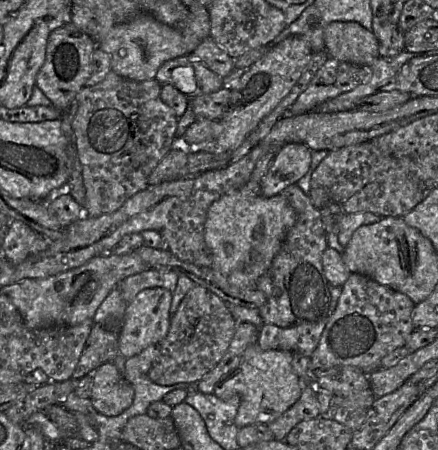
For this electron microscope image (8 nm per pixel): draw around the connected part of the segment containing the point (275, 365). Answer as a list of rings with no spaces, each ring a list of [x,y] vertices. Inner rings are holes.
[[[257,343],[249,346],[240,362],[215,387],[214,394],[226,400],[233,395],[241,398],[235,424],[237,427],[263,423],[269,424],[290,408],[301,396],[304,382],[292,368],[292,355],[286,350],[263,350]]]

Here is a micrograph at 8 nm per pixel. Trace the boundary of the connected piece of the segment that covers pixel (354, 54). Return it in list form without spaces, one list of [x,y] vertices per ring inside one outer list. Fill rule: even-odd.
[[[332,22],[323,33],[326,52],[330,58],[359,66],[370,66],[380,58],[378,40],[372,31],[357,22]]]

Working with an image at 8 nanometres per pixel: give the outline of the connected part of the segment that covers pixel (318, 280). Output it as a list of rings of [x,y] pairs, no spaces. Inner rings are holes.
[[[296,184],[285,188],[281,195],[286,198],[296,212],[296,223],[287,232],[282,247],[273,260],[268,272],[272,281],[272,293],[258,311],[264,324],[290,328],[302,324],[314,324],[327,320],[330,316],[330,284],[325,277],[322,267],[322,254],[328,247],[321,212],[312,205],[309,196],[305,195]]]

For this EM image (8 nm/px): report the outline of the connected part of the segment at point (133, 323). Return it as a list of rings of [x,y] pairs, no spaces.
[[[161,287],[145,289],[128,303],[118,340],[118,349],[122,356],[135,356],[148,346],[159,344],[166,337],[170,328],[171,303],[172,293]]]

